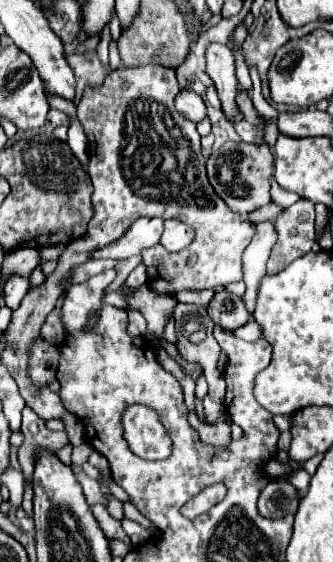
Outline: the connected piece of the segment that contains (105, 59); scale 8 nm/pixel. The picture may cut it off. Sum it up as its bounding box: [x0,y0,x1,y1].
[97,24,111,66]

